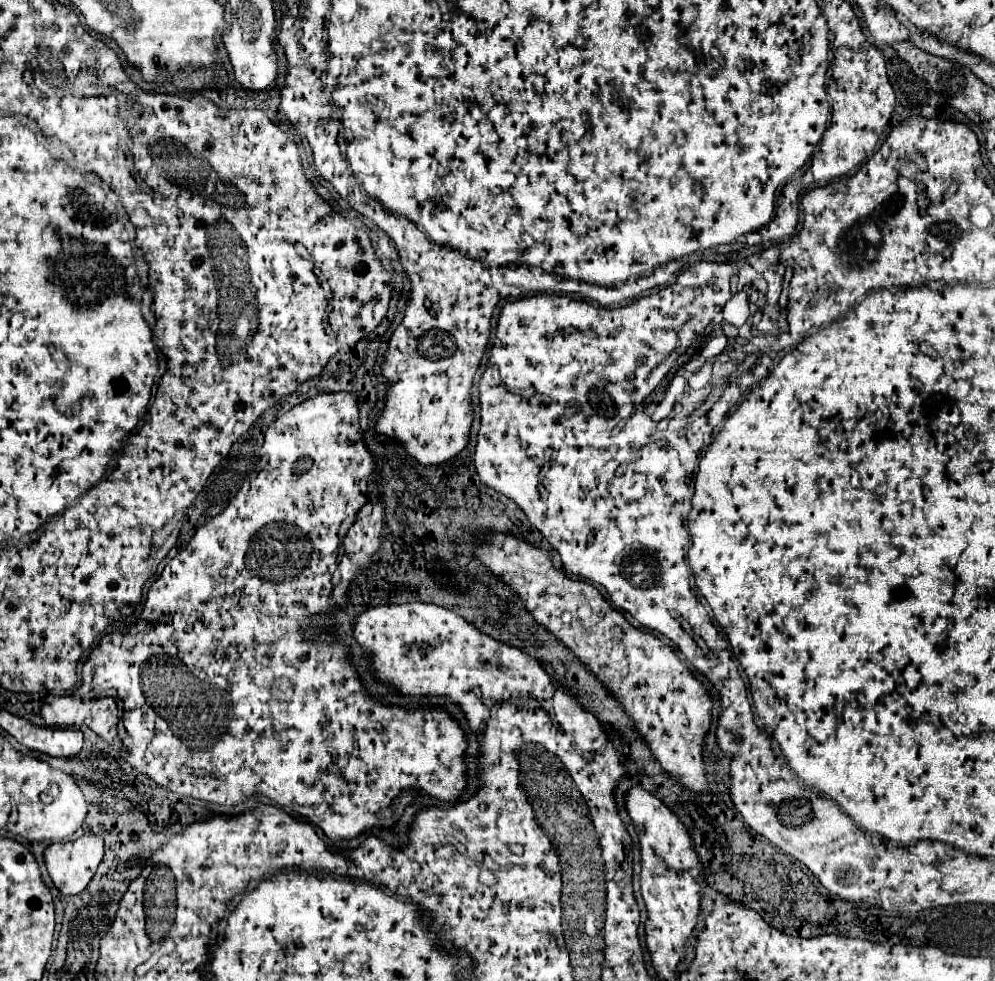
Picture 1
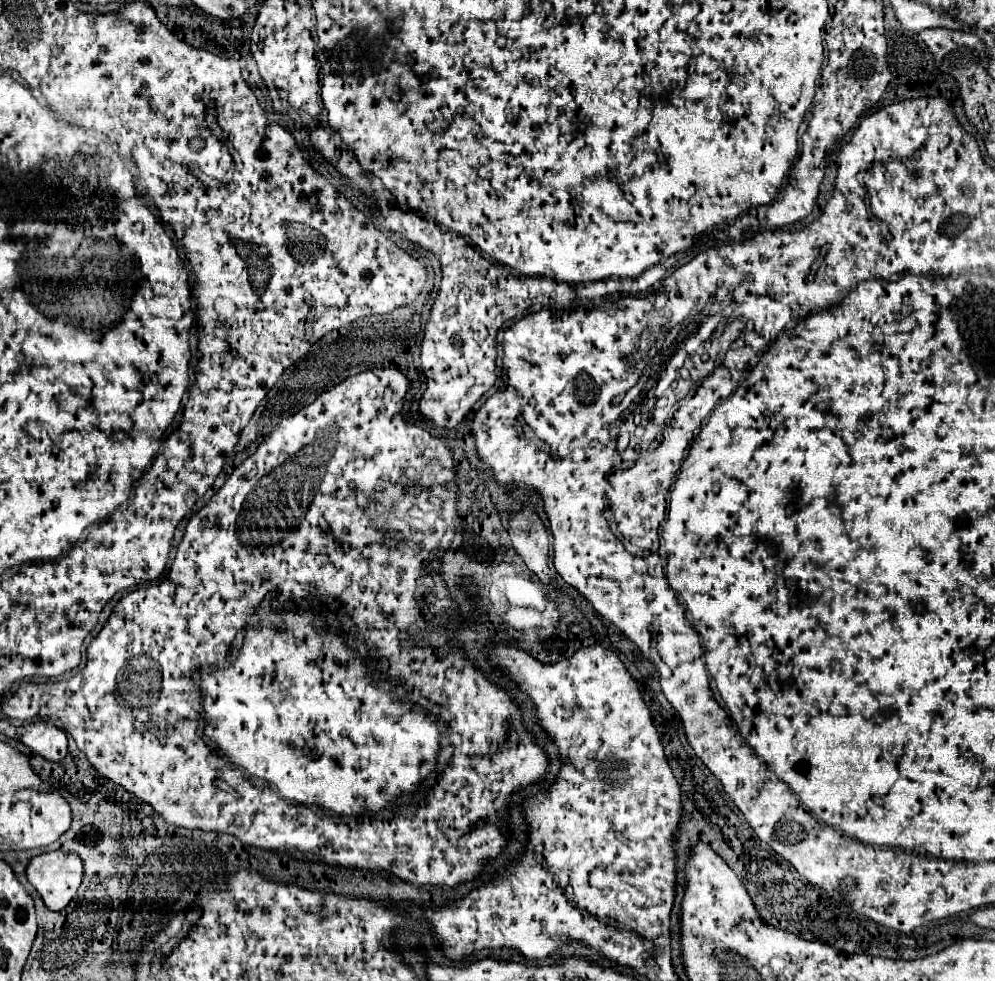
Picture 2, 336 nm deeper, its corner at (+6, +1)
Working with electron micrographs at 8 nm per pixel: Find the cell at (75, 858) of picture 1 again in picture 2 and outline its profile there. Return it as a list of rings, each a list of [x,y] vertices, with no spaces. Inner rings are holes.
[[[45,852],[31,858],[27,878],[51,910],[63,910],[83,882],[83,860],[77,852]]]

